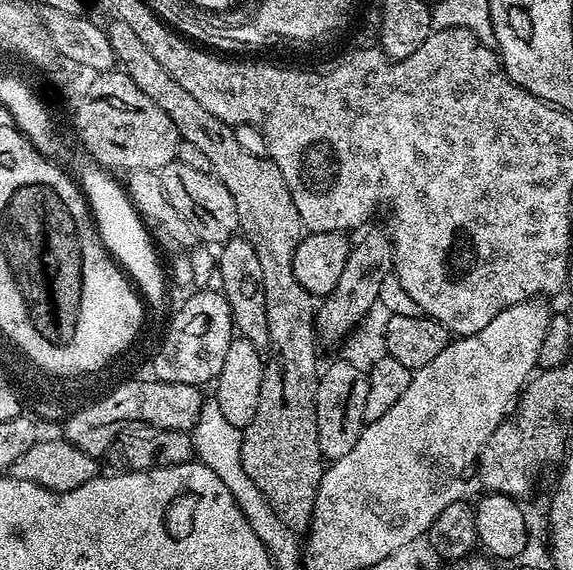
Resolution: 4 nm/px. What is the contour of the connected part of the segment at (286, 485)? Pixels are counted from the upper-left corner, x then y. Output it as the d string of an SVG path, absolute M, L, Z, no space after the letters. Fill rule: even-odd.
M111 18L109 22L110 24L106 23L104 28L106 30L106 36L108 37L108 45L112 45L115 64L117 64L122 72L132 81L136 81L136 89L140 89L140 93L145 93L150 100L156 101L156 105L160 105L160 109L164 109L164 113L168 113L168 117L172 117L172 125L176 125L179 136L181 136L185 142L196 145L196 149L204 149L204 157L208 157L208 161L210 162L210 171L217 175L219 181L221 181L221 183L223 183L228 189L228 193L232 193L232 201L236 201L236 213L238 214L238 225L241 234L256 249L256 258L260 261L260 269L264 276L264 305L268 305L268 337L270 338L270 350L265 356L264 366L262 368L260 405L256 405L256 417L252 417L252 421L242 432L240 461L244 461L244 473L248 473L248 477L252 477L252 481L256 481L256 489L260 489L260 493L264 493L264 497L272 505L276 517L280 517L280 521L284 521L284 525L296 533L309 532L312 513L314 512L314 502L316 501L316 493L318 492L318 486L322 480L322 473L324 470L324 456L320 449L318 434L316 433L316 405L314 404L316 401L316 389L318 388L318 377L320 374L320 363L318 367L319 344L316 342L316 332L314 329L316 299L315 296L308 293L308 289L304 289L304 285L300 285L300 281L296 281L296 273L292 269L292 257L294 256L294 251L298 248L298 242L301 241L304 234L302 218L296 209L296 205L292 201L292 193L288 193L288 185L284 181L284 173L280 173L280 169L274 164L273 159L264 156L253 156L248 153L247 150L236 141L234 127L229 123L220 121L212 113L208 113L208 109L204 109L204 105L200 105L200 101L196 101L196 97L192 97L192 93L187 93L187 91L185 91L185 89L183 89L170 74L168 74L168 69L164 69L164 65L160 65L160 61L156 61L156 57L152 57L151 51L140 42L140 36L138 36L138 34L136 34L136 32L126 24L126 22L120 21L116 18Z

